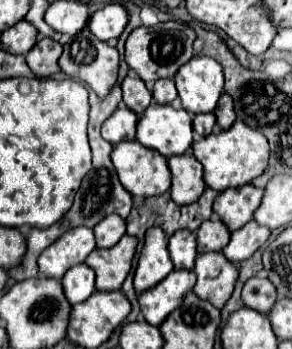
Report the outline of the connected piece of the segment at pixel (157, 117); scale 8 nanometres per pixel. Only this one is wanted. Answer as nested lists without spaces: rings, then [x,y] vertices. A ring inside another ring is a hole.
[[[150,105],[138,121],[136,141],[164,157],[186,153],[192,145],[192,117],[172,105]]]

